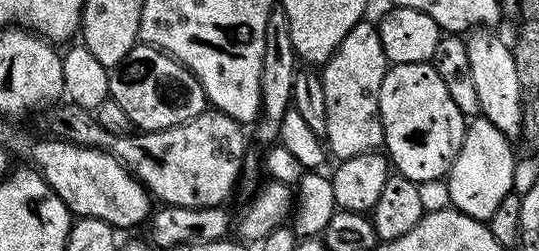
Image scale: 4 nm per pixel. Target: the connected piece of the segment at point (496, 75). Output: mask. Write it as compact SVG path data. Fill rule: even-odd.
M473 29L468 32L465 44L467 57L471 61L471 77L475 80L475 93L479 93L481 115L499 133L503 133L510 141L522 138L521 133L521 91L518 70L515 69L515 57L510 44L500 39L489 29Z

